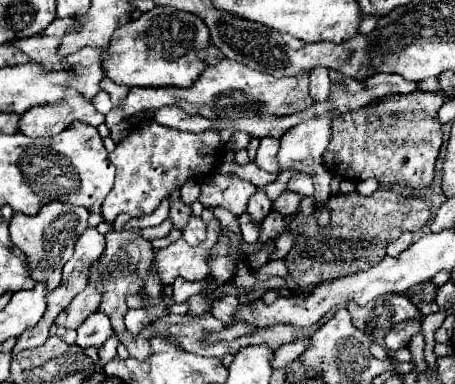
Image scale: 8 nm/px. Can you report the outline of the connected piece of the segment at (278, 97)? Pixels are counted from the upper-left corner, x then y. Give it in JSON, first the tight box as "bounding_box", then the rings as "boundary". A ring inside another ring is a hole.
{"bounding_box":[106,58,314,128],"boundary":[[[224,58],[216,66],[208,66],[194,86],[190,88],[132,88],[122,100],[122,106],[114,108],[106,116],[106,126],[112,128],[128,116],[138,112],[158,110],[162,106],[180,106],[188,114],[200,114],[204,118],[224,118],[236,120],[248,114],[294,114],[312,106],[314,100],[308,94],[308,74],[296,74],[292,78],[274,78],[266,72],[252,70],[246,64],[232,62]]]}

